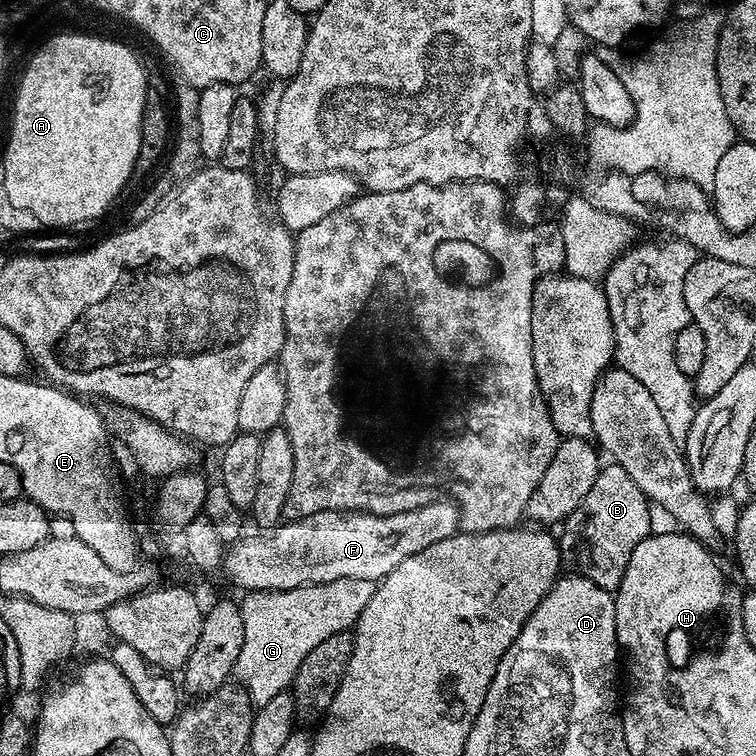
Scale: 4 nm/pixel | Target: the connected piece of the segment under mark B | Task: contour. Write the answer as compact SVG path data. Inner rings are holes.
M605 463L594 478L594 486L590 486L590 494L582 498L578 510L564 521L562 531L558 536L561 561L568 563L573 573L615 593L626 574L626 566L630 566L630 554L634 554L638 542L650 535L649 498L638 490L638 482L620 464Z

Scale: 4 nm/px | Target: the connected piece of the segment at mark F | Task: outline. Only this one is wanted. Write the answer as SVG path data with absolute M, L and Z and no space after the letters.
M440 498L444 500L432 500L429 504L424 504L421 508L412 508L401 510L398 512L391 512L389 516L378 516L370 512L315 512L309 516L304 516L301 520L288 520L281 523L279 526L273 527L267 534L260 534L264 536L248 536L235 541L231 545L232 548L223 553L222 571L237 584L238 587L244 588L248 592L289 592L295 588L304 588L308 584L325 584L326 582L334 582L338 578L358 578L359 580L371 580L379 582L384 577L390 574L390 570L394 570L394 566L398 566L398 562L406 562L406 558L410 558L414 554L418 554L426 546L430 546L434 542L442 542L442 538L450 538L457 535L460 528L460 510L455 503L448 498Z

